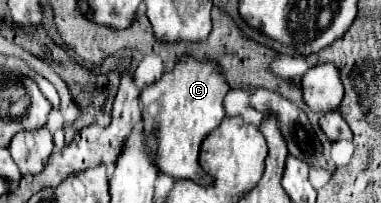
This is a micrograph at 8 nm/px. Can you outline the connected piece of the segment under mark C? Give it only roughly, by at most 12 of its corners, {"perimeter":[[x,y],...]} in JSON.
{"perimeter":[[183,56],[143,88],[161,172],[211,182],[199,146],[225,118],[213,60]]}

